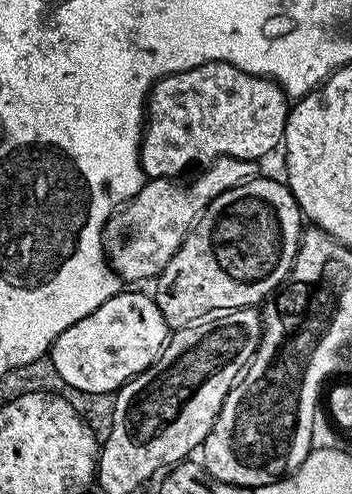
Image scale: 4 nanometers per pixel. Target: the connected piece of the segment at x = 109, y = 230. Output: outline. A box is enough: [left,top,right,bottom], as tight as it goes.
[103,158,261,284]

